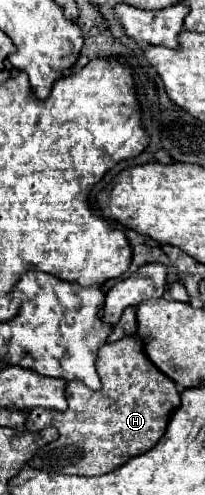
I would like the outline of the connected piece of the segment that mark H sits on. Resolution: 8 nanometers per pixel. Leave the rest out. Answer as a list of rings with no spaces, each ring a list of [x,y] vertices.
[[[133,335],[103,345],[99,349],[97,367],[103,383],[101,391],[91,391],[81,381],[69,381],[65,389],[69,407],[65,411],[29,411],[27,429],[55,427],[59,431],[59,439],[39,449],[29,461],[31,467],[67,475],[105,475],[149,451],[163,437],[171,413],[181,403],[179,391],[175,383],[147,359],[143,341]]]

